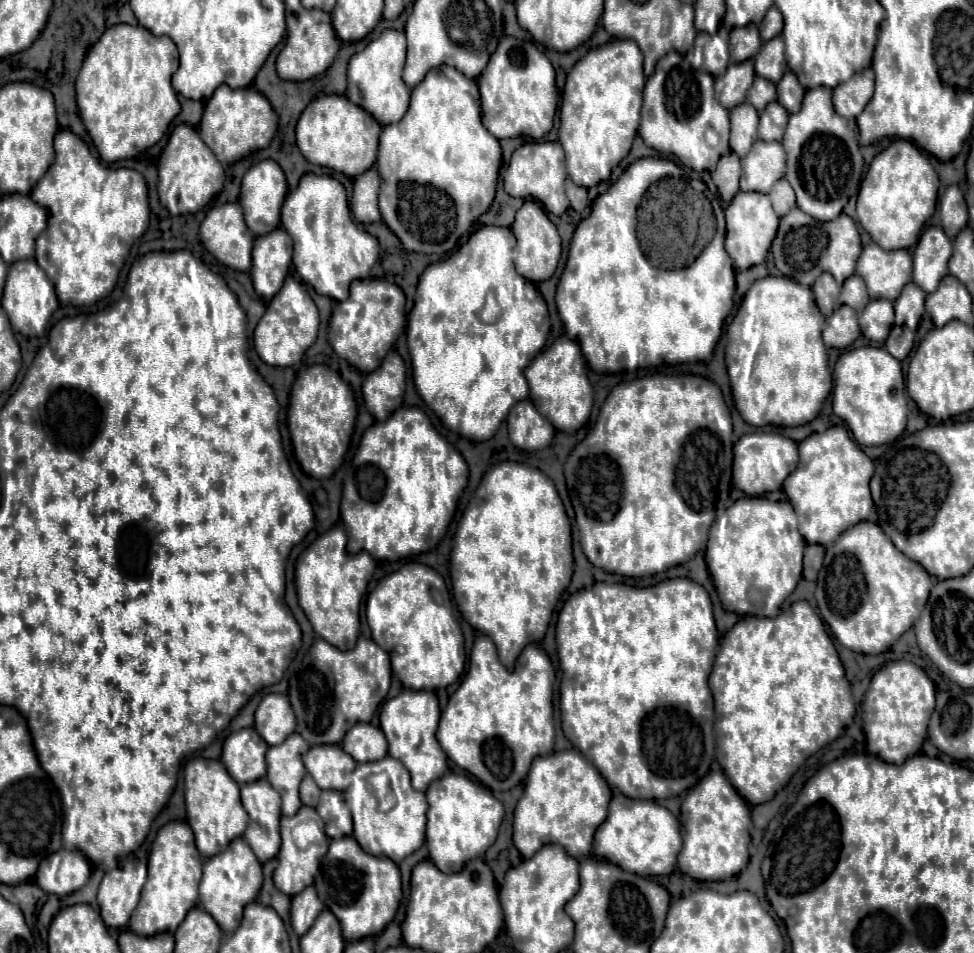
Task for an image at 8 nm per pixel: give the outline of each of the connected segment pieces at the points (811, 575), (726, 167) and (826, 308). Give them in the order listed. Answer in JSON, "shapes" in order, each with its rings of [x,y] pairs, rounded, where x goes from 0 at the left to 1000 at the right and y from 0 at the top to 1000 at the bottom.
{"shapes":[[[[832,571],[825,577],[825,607],[828,609],[838,609],[846,588],[846,575],[842,571]]],[[[749,159],[749,162],[743,162],[739,168],[737,168],[737,174],[735,178],[731,180],[731,189],[737,197],[737,204],[739,208],[747,214],[756,201],[758,201],[758,187],[760,187],[760,166]]],[[[844,285],[840,290],[840,294],[836,296],[834,304],[836,304],[836,313],[838,313],[838,319],[840,319],[842,327],[846,332],[852,332],[856,327],[858,313],[862,308],[862,298],[858,298],[858,294],[854,292],[852,285]]]]}

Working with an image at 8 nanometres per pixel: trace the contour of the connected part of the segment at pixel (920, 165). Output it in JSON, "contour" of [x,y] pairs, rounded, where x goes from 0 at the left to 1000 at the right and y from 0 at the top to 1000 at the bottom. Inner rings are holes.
{"contour":[[[920,147],[897,164],[895,172],[891,174],[881,201],[881,231],[893,250],[908,262],[936,260],[945,250],[951,231],[955,231],[961,220],[963,195],[965,189],[955,168],[936,149]]]}

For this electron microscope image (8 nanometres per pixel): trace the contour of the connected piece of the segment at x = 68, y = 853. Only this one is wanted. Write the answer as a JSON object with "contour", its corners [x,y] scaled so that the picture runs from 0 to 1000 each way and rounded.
{"contour":[[[60,892],[47,898],[41,905],[37,928],[57,940],[70,940],[78,934],[82,934],[92,919],[92,907],[90,900],[86,905],[86,898],[80,892]]]}

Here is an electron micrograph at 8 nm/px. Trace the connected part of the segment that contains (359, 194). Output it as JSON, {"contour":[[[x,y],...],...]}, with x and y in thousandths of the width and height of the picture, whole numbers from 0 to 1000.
{"contour":[[[378,176],[374,183],[363,187],[359,220],[368,233],[380,235],[392,231],[388,220],[388,201],[390,201],[390,185],[386,176]]]}

